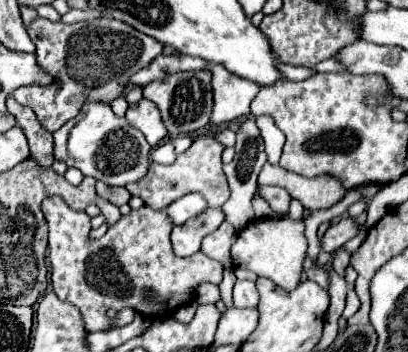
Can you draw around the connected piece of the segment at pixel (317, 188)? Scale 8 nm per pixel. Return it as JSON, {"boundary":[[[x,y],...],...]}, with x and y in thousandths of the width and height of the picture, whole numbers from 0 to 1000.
{"boundary":[[[650,466],[635,489],[630,523],[674,523],[699,534],[713,563],[728,563],[748,591],[806,591],[821,574],[831,574],[846,551],[846,534],[821,517],[821,506],[782,500],[782,506],[743,506],[728,494],[713,494],[684,472]]]}

